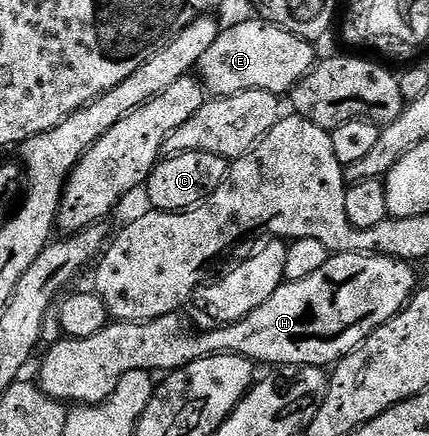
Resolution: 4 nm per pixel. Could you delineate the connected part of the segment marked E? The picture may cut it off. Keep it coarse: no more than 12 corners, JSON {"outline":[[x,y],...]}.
{"outline":[[261,17],[198,61],[207,95],[286,96],[314,69],[311,43]]}

